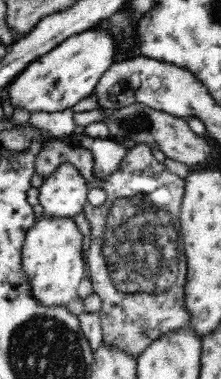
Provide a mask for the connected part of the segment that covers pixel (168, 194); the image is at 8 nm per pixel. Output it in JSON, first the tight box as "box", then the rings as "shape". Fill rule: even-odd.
{"box":[36,140,192,356],"shape":[[[55,140],[41,150],[36,161],[36,172],[43,179],[47,178],[61,166],[63,161],[72,162],[77,166],[84,175],[89,190],[97,187],[107,194],[107,200],[101,206],[88,205],[83,210],[92,232],[88,266],[93,281],[93,292],[101,298],[102,339],[138,356],[148,347],[149,341],[159,338],[165,331],[187,325],[192,318],[187,307],[187,291],[185,291],[185,284],[188,281],[187,257],[178,226],[185,182],[180,176],[169,171],[164,163],[155,160],[151,148],[143,143],[137,143],[128,149],[127,156],[111,176],[100,178],[96,175],[95,159],[91,152],[79,147],[69,148]]]}

